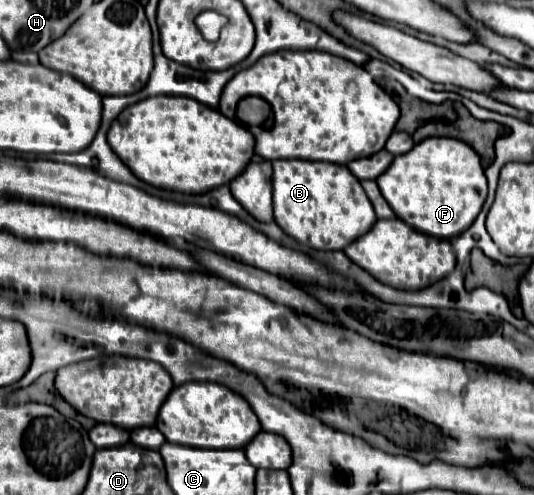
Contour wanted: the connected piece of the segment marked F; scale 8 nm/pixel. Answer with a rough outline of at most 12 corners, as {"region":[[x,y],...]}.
{"region":[[425,138],[377,184],[397,218],[447,240],[487,198],[477,152]]}

